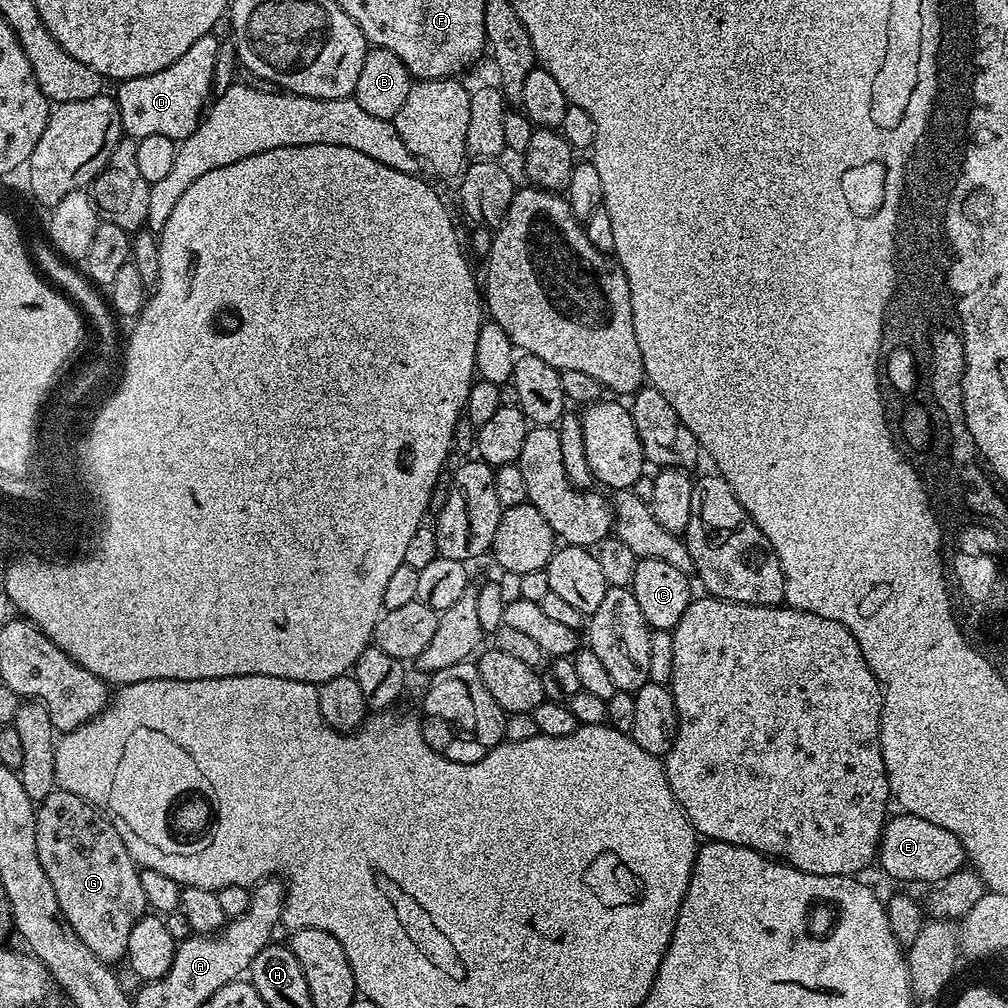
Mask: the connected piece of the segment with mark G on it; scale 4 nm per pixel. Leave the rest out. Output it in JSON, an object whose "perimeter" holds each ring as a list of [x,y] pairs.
{"perimeter":[[[57,790],[39,801],[34,839],[38,841],[38,862],[42,862],[46,878],[50,878],[50,886],[54,886],[54,894],[58,894],[58,906],[62,906],[62,914],[66,914],[66,922],[74,926],[74,934],[78,934],[104,964],[119,965],[128,955],[130,932],[149,911],[149,906],[142,890],[141,869],[130,850],[126,850],[126,842],[122,842],[118,830],[114,830],[105,813],[78,794]]]}

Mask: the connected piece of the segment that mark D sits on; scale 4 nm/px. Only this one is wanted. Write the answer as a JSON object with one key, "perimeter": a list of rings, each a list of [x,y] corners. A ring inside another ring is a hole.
{"perimeter":[[[216,34],[203,36],[178,58],[178,62],[166,66],[166,70],[119,81],[117,88],[120,89],[114,92],[114,99],[120,107],[125,133],[137,141],[147,135],[165,135],[175,142],[190,138],[190,134],[200,127],[214,96],[212,83],[221,41]]]}

